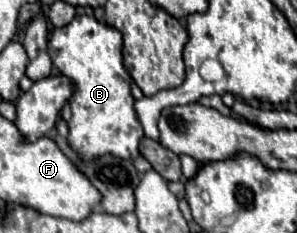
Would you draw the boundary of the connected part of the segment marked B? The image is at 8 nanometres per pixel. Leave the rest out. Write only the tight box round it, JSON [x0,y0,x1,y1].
[49,16,143,160]

